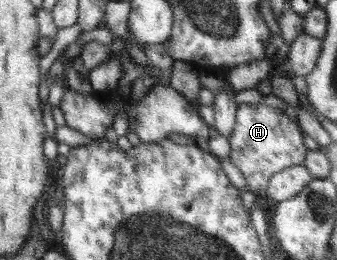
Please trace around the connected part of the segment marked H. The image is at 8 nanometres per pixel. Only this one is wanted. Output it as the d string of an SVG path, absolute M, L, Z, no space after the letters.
M241 103L236 110L233 133L229 138L229 158L245 177L250 191L265 195L269 179L290 166L303 164L307 147L303 145L303 130L289 115L289 111L279 111L263 103Z

